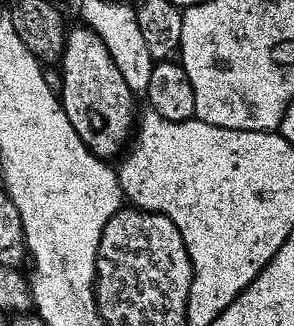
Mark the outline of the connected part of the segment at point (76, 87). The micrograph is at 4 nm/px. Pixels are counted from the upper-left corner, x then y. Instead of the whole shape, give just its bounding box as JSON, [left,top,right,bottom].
[57,27,137,157]

